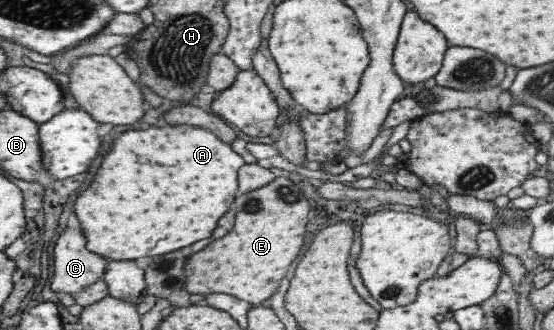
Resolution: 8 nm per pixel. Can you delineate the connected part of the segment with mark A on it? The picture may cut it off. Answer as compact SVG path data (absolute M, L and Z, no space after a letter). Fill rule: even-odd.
M168 125L162 129L152 127L146 131L122 133L102 159L92 185L78 197L76 203L76 213L86 229L90 249L110 259L128 261L166 255L208 239L236 199L238 173L244 165L246 161L240 153L204 127Z

